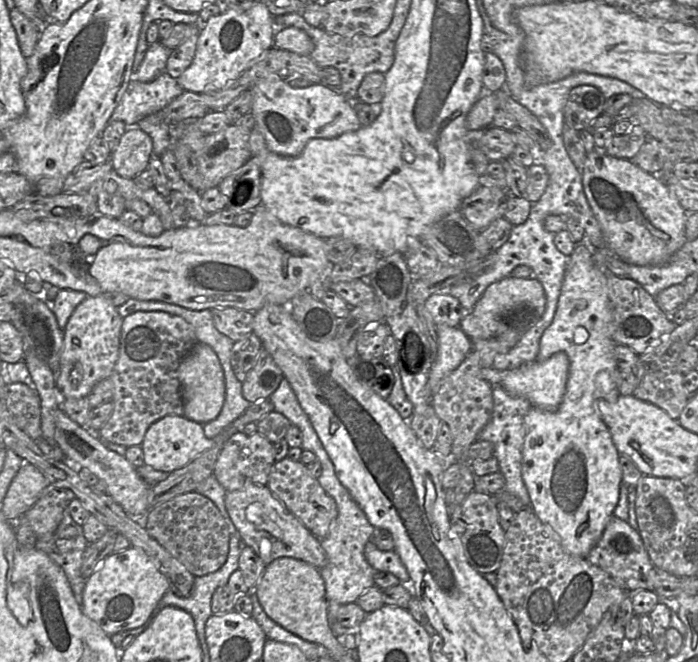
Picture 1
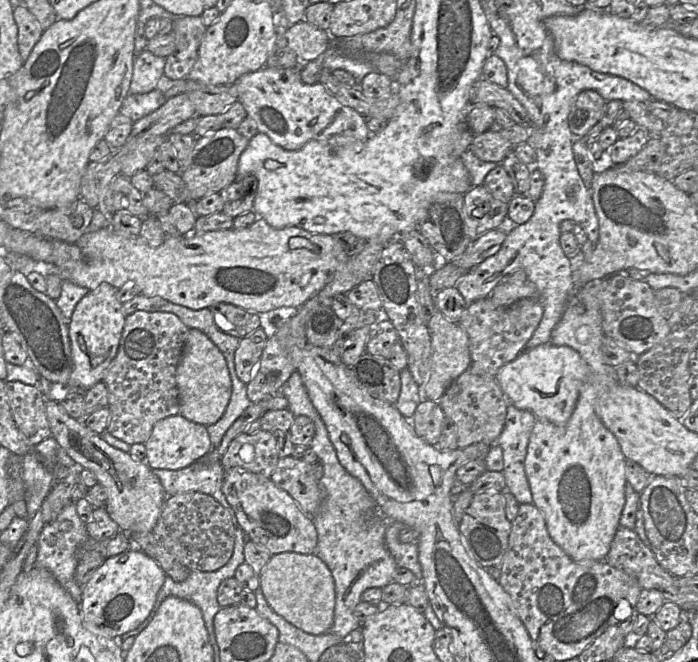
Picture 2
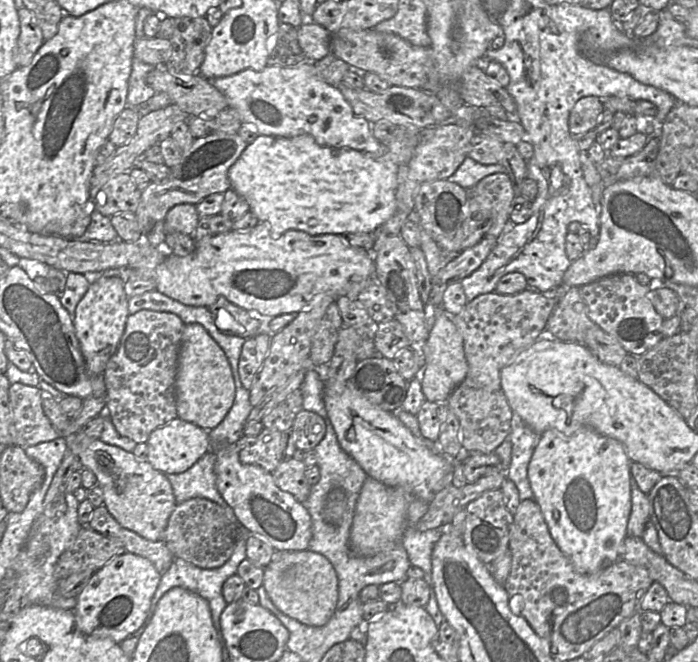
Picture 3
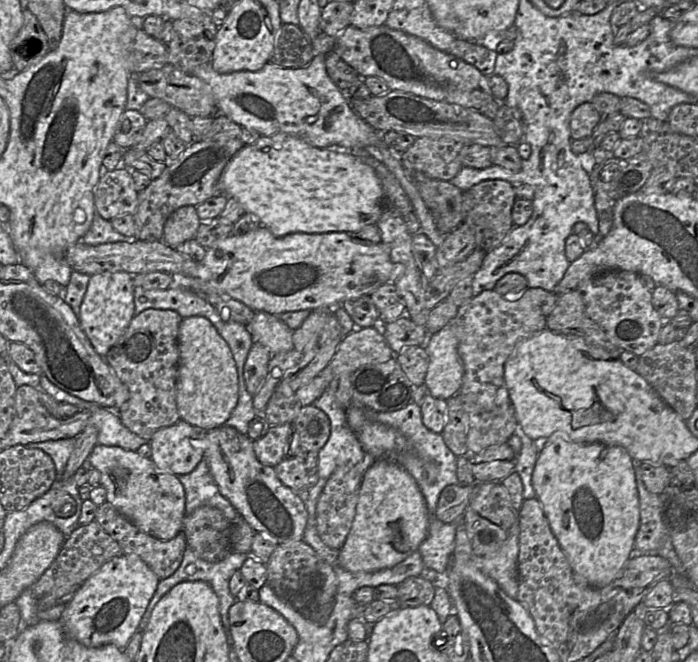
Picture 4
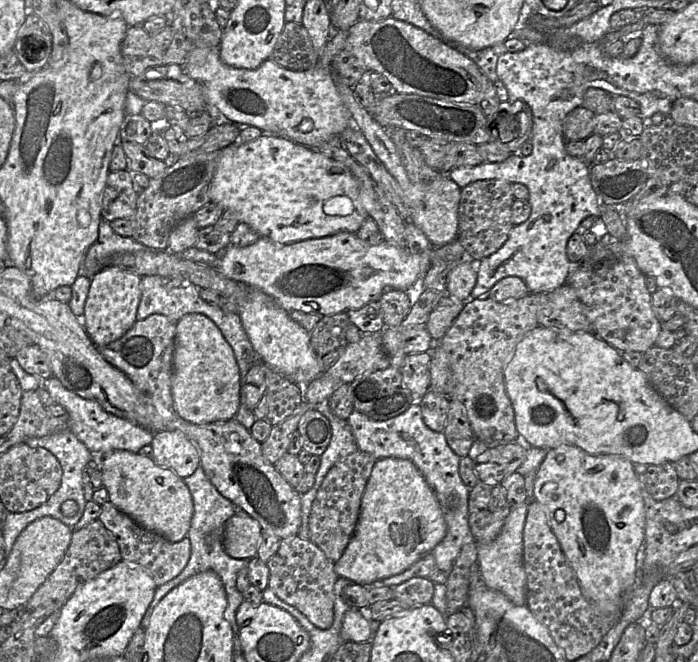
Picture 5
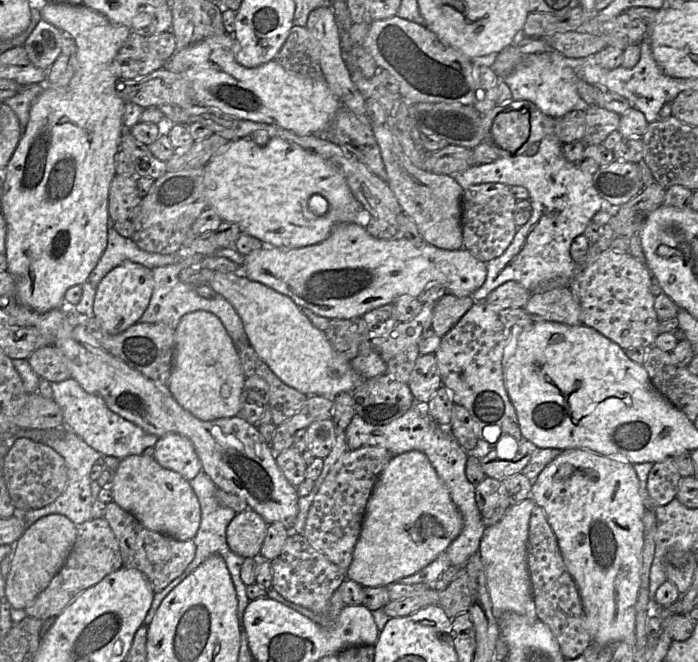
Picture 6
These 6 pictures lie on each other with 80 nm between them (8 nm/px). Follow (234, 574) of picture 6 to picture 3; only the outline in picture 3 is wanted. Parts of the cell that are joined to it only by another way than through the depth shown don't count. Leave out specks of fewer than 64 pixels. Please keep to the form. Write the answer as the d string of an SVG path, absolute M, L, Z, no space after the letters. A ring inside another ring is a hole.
M208 451L191 468L180 474L166 474L170 481L177 504L191 498L205 498L221 506L229 519L239 523L230 505L217 489L214 466L216 455ZM240 524L239 538L235 543L233 553L231 557L228 559L228 561L218 568L203 569L193 565L190 562L183 560L182 558L175 558L169 570L166 573L164 573L161 577L158 588L152 598L151 606L147 618L145 619L142 626L138 629L138 637L140 637L143 634L146 627L150 623L149 622L151 621L150 618L152 618L159 600L173 587L181 587L193 593L198 594L199 596L203 597L208 601L211 610L213 625L218 633L221 643L223 643L224 641L221 632L220 617L223 610L228 604L226 603L223 597L222 587L225 580L227 580L230 576L234 575L237 572L238 565L246 558L247 535L250 534Z

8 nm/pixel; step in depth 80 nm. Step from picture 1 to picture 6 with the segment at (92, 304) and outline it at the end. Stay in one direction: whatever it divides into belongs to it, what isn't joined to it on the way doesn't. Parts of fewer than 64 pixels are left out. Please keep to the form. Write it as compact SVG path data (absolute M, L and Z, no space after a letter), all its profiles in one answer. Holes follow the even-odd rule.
M125 261L109 271L95 287L93 317L103 331L116 335L137 323L147 309L153 292L152 270L131 261Z

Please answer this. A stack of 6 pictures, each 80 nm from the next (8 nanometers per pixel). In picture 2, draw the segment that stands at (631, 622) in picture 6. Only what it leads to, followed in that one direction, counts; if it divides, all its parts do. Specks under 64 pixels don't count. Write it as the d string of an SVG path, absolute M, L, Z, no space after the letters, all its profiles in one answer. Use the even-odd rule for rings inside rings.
M574 288L575 291L578 292L578 298L584 305L584 311L582 314L575 314L572 312L572 307L567 306L562 314L561 319L553 329L551 333L550 343L555 346L569 346L576 350L581 357L584 359L586 364L589 367L590 374L587 380L581 386L579 397L575 406L575 409L568 420L568 422L564 426L558 426L552 424L545 420L537 419L527 447L527 454L525 458L525 474L531 489L531 493L533 496L533 504L541 511L545 523L551 536L552 540L574 561L605 561L605 558L610 550L611 543L614 539L614 536L617 530L620 527L620 517L625 505L625 486L627 484L626 480L626 458L621 450L621 447L614 436L608 430L599 416L596 413L596 403L599 397L603 392L605 392L610 386L618 383L617 379L615 378L615 367L607 365L603 360L603 353L602 353L602 340L604 337L604 331L602 326L602 316L599 308L599 301L598 299L592 294L580 294L579 288Z

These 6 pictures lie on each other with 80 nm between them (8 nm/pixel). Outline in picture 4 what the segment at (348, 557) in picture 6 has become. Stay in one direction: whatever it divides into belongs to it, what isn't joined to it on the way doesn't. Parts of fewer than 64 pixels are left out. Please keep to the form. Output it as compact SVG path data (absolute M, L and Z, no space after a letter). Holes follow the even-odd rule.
M365 453L361 462L338 467L327 480L317 502L316 521L318 534L328 547L338 551L343 547L356 514L363 476L374 462L375 460Z

